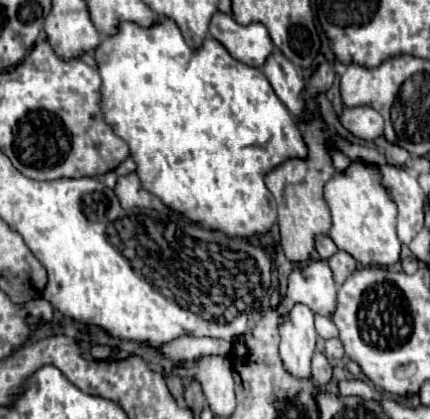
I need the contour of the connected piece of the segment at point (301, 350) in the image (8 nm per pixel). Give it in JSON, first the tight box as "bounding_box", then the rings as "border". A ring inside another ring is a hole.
{"bounding_box":[279,305,317,379],"border":[[[305,305],[293,307],[293,311],[283,319],[279,335],[279,351],[285,371],[297,379],[311,379],[311,355],[317,339],[313,311]]]}

